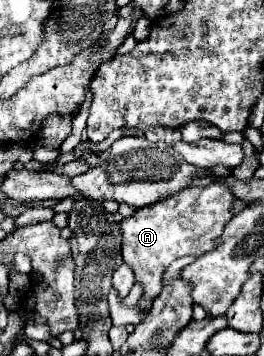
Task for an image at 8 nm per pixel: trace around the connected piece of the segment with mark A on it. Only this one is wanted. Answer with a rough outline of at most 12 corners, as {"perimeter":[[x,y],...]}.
{"perimeter":[[225,183],[189,187],[121,221],[123,261],[147,297],[233,217]]}

